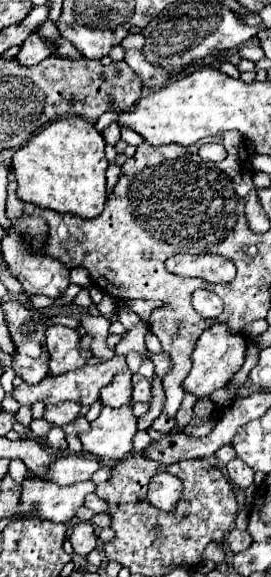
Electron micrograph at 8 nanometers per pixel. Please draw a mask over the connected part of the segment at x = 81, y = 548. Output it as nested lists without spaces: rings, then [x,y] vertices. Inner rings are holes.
[[[92,522],[74,524],[70,542],[72,542],[72,548],[76,554],[86,556],[90,550],[94,550],[96,548],[96,530],[94,530]]]

